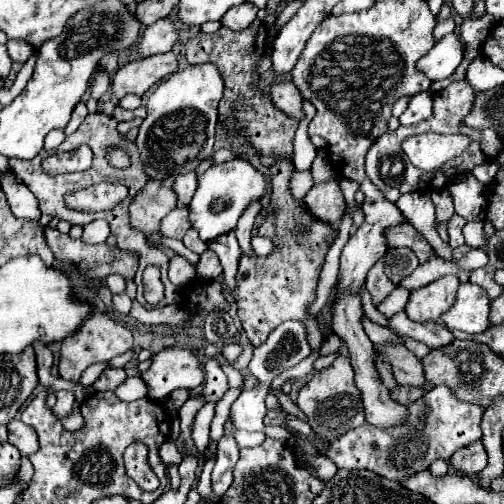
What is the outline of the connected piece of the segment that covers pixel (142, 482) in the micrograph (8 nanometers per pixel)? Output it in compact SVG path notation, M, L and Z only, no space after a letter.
M135 441L131 443L124 451L124 464L126 464L126 472L128 476L144 490L152 492L156 490L158 478L152 472L152 468L146 462L146 454L148 454L148 446L143 442Z

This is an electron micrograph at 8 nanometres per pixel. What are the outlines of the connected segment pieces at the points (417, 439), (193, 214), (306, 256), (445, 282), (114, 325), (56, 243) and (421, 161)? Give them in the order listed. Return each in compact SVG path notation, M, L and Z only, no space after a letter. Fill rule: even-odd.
M434 386L418 402L408 406L410 416L404 426L398 426L396 430L384 430L362 424L332 440L330 450L324 456L330 458L338 468L366 468L388 480L402 480L410 474L426 470L434 458L448 460L458 448L480 440L480 422L484 410L484 406L456 400L450 388Z
M236 158L224 164L212 164L204 174L198 176L198 190L192 202L188 204L190 224L200 232L202 242L210 242L216 236L234 230L240 216L244 214L244 208L248 208L248 204L256 200L262 200L266 190L268 180L248 160Z
M286 160L270 168L270 182L272 182L270 206L276 208L276 214L262 220L258 234L270 236L276 244L276 252L270 258L248 258L248 256L240 258L234 300L238 306L242 328L252 344L256 346L264 344L268 334L284 320L300 320L308 328L308 342L312 350L318 350L322 346L318 324L314 316L306 314L306 310L316 298L316 284L318 284L320 268L328 252L326 236L332 232L332 226L312 218L308 212L304 212L302 202L298 204L290 196L288 180L290 180L292 170L294 170L292 162L286 162Z
M444 276L420 290L414 290L410 292L404 312L414 322L438 322L440 316L452 308L452 302L456 302L458 286L458 276Z
M98 312L98 314L92 314L90 318L86 318L80 326L80 330L66 338L62 342L62 348L60 348L60 376L64 380L72 380L72 382L78 382L82 372L90 366L90 364L96 364L96 362L108 362L120 354L124 354L126 350L132 348L132 330L118 318L112 318L108 312Z
M46 228L46 242L58 260L78 264L82 274L88 278L106 278L108 274L120 274L128 280L136 276L138 256L134 252L112 248L106 242L92 246L80 238L74 240L68 234L52 228Z
M426 132L422 136L406 138L402 144L402 150L416 168L420 168L424 172L434 172L442 164L446 164L452 158L466 152L468 144L470 144L470 140L464 134Z

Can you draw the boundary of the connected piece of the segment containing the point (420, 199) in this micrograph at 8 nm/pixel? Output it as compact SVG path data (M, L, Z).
M430 192L404 194L400 196L400 200L396 200L396 206L404 214L404 218L428 240L428 244L440 258L452 260L452 248L448 248L436 232L436 214Z

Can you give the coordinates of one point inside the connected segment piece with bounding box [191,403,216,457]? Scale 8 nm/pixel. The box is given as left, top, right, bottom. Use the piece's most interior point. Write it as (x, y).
(201, 426)

